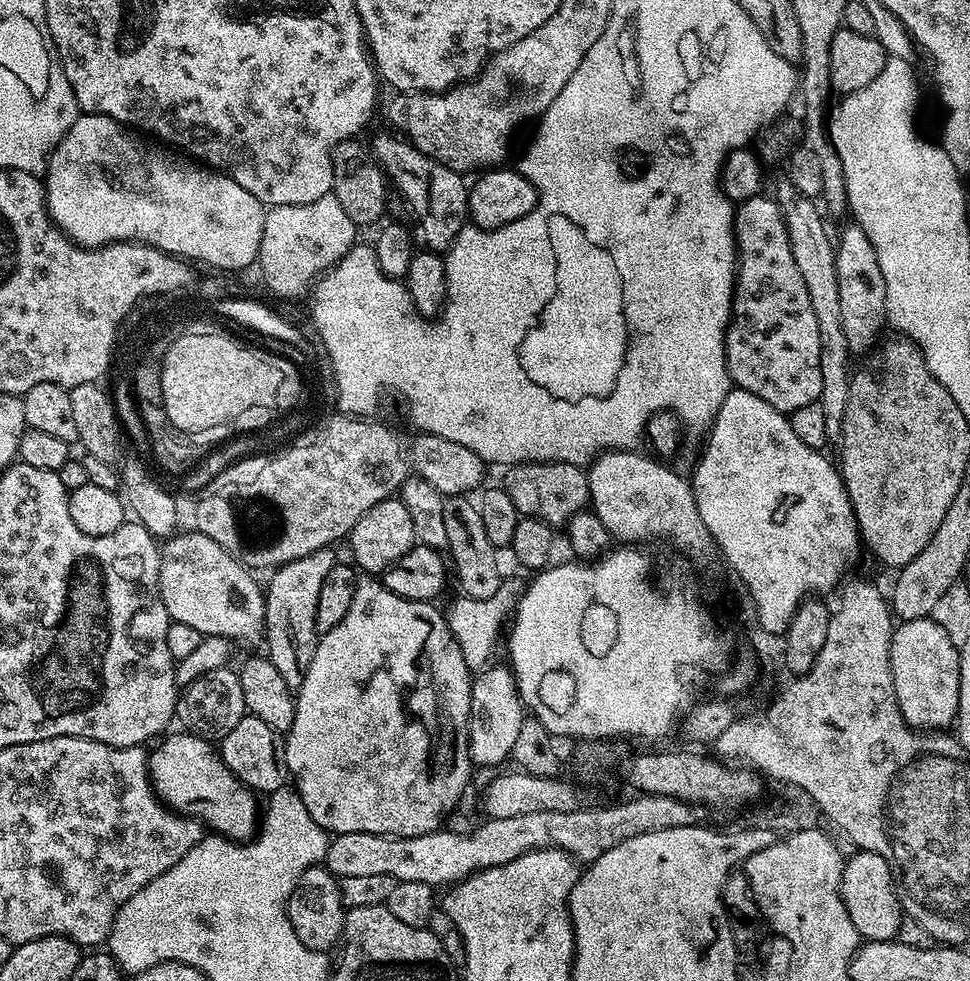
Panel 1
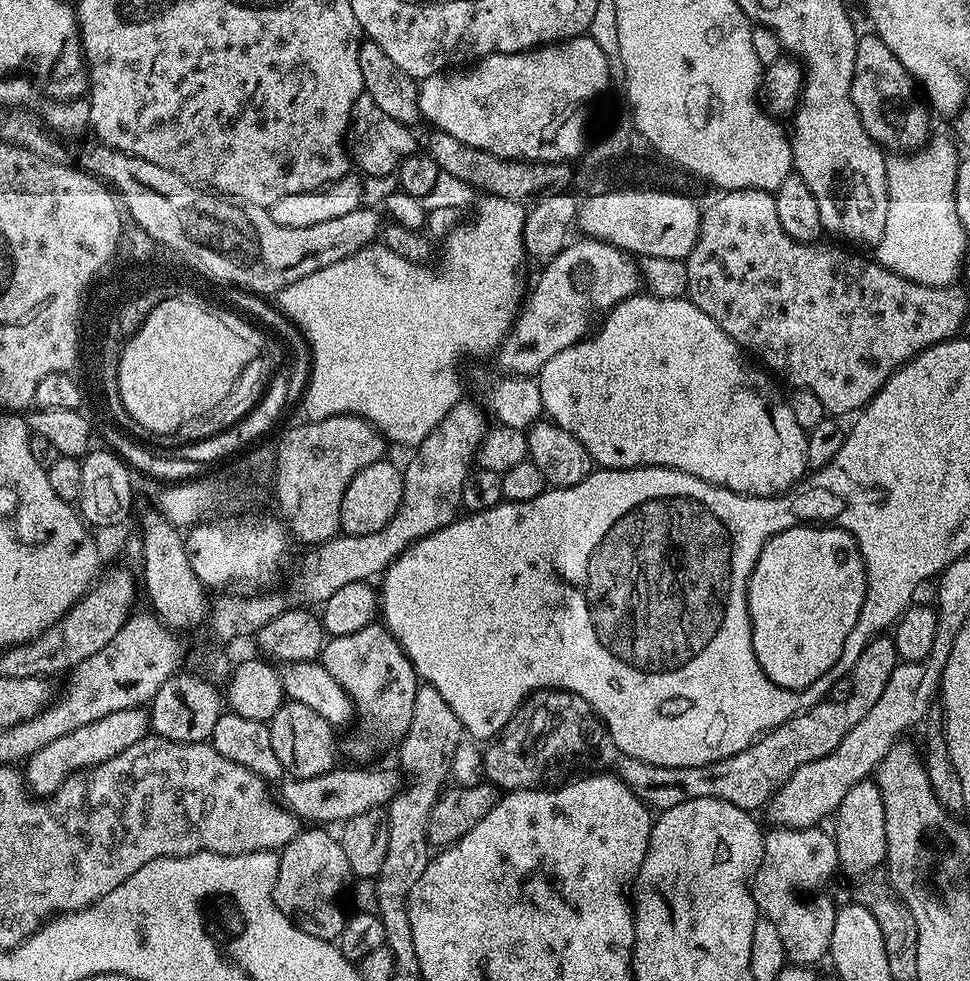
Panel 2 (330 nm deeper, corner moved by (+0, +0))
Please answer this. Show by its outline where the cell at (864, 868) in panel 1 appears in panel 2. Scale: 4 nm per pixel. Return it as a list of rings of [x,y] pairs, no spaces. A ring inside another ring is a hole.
[[[869,778],[858,782],[842,798],[840,805],[836,807],[834,821],[836,820],[836,859],[841,873],[848,876],[863,877],[866,874],[875,873],[875,868],[885,863],[888,855],[886,846],[886,810],[882,806],[882,794],[878,790],[875,779]]]

